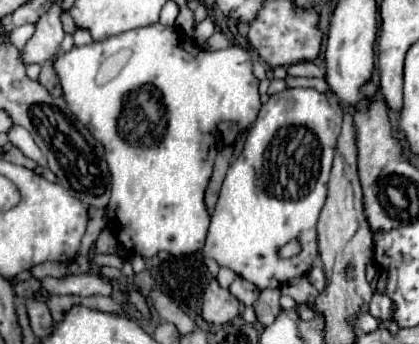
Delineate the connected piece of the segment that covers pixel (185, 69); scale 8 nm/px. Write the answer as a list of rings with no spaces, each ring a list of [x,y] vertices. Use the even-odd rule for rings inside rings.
[[[161,23],[149,25],[149,27],[139,27],[139,29],[131,29],[125,33],[119,33],[111,39],[103,39],[103,41],[95,41],[91,45],[83,45],[83,47],[73,47],[67,53],[61,53],[55,61],[53,61],[55,73],[59,77],[59,83],[63,87],[63,97],[67,101],[67,105],[71,107],[71,113],[91,131],[91,135],[95,135],[95,139],[99,139],[99,143],[103,143],[105,151],[107,151],[107,165],[111,171],[111,201],[107,205],[107,217],[109,217],[109,225],[111,231],[115,233],[117,241],[123,245],[125,251],[129,253],[137,253],[137,255],[149,255],[145,259],[155,257],[159,251],[167,251],[171,255],[187,255],[187,253],[197,253],[203,249],[205,237],[207,237],[207,227],[209,227],[209,211],[205,207],[205,189],[207,183],[211,179],[211,171],[213,171],[213,159],[215,159],[215,139],[211,129],[217,129],[217,125],[221,121],[229,121],[231,117],[247,117],[247,129],[255,123],[257,113],[261,109],[261,99],[259,99],[259,81],[253,75],[253,61],[251,61],[251,53],[243,47],[227,47],[221,51],[205,51],[205,49],[197,49],[193,39],[179,33],[175,27],[165,27]],[[103,73],[111,75],[109,79],[103,79]]]

